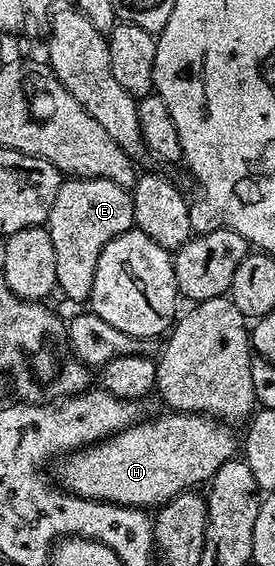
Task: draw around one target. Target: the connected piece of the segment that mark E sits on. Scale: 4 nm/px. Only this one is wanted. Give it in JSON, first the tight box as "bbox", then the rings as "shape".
{"bbox":[45,176,135,301],"shape":[[[73,176],[64,179],[57,190],[57,198],[53,198],[53,210],[49,210],[45,227],[49,238],[53,238],[58,291],[63,291],[71,300],[90,301],[93,276],[97,274],[97,258],[101,258],[101,250],[105,250],[113,238],[135,227],[131,192],[117,182],[109,182],[109,178]]]}

